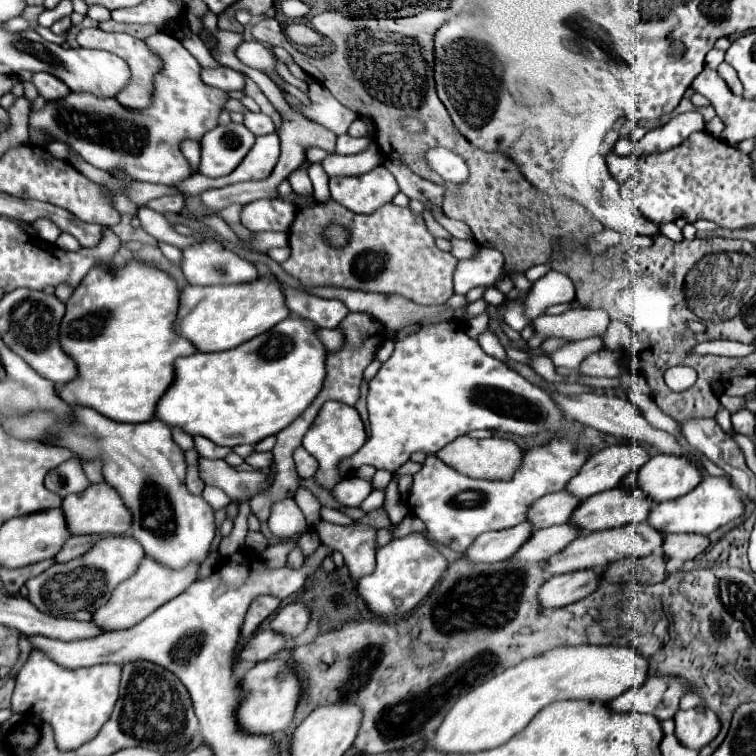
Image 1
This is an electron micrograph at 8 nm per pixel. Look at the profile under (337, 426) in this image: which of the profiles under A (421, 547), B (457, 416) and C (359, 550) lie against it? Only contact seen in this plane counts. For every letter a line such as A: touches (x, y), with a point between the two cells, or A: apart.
A: apart
B: touches (350, 457)
C: apart

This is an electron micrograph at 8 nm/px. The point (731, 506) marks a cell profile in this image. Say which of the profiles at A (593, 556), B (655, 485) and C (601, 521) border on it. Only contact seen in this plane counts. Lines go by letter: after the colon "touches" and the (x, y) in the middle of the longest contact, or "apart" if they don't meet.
A: touches (654, 528)
B: touches (683, 495)
C: touches (648, 512)

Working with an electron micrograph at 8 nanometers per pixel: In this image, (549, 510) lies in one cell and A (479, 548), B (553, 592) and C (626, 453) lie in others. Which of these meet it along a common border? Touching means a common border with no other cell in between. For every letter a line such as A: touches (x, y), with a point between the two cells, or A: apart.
A: touches (531, 523)
B: apart
C: touches (572, 494)

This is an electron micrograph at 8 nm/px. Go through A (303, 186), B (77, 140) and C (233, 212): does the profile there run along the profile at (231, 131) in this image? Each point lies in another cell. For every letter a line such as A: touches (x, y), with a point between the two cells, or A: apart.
A: apart
B: touches (207, 132)
C: apart

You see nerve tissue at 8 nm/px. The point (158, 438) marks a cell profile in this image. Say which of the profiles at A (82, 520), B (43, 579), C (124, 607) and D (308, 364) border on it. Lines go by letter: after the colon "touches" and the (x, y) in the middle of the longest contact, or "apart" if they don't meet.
A: touches (123, 502)
B: touches (138, 542)
C: touches (169, 566)
D: touches (162, 421)

